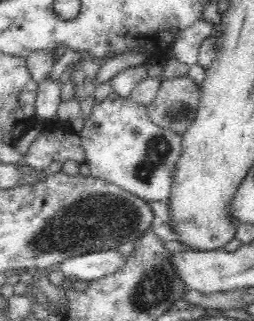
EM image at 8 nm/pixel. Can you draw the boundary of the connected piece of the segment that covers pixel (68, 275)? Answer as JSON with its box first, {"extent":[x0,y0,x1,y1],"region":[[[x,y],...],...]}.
{"extent":[56,249,126,282],"region":[[[109,249],[64,259],[56,269],[62,271],[65,279],[92,282],[111,275],[124,261],[126,261],[125,256]]]}

